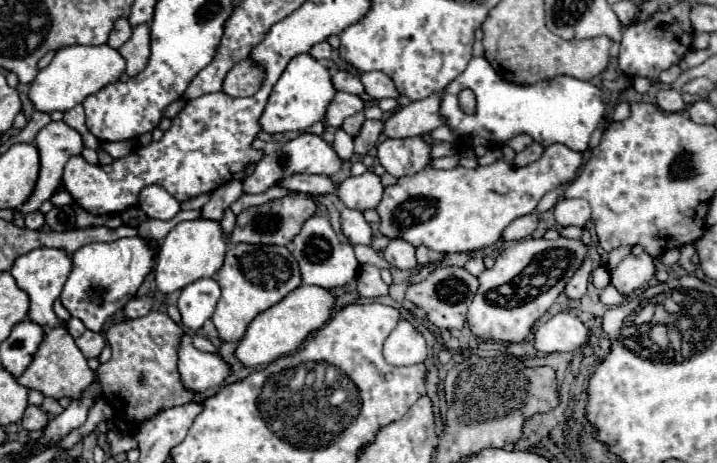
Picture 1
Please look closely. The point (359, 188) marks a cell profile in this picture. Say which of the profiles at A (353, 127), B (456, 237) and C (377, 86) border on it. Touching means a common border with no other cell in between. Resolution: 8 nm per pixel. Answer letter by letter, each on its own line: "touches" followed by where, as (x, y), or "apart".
A: apart
B: touches (381, 198)
C: apart

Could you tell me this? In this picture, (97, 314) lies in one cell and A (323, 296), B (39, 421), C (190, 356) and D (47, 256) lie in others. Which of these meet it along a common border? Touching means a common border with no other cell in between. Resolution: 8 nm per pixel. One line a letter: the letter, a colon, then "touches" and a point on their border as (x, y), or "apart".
A: apart
B: apart
C: apart
D: touches (67, 275)

